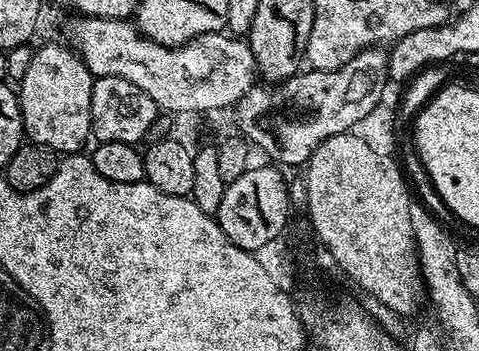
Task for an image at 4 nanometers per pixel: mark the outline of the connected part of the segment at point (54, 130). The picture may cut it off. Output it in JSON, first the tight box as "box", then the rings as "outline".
{"box":[17,42,95,156],"outline":[[[51,42],[48,46],[38,47],[25,76],[17,84],[24,135],[34,145],[49,148],[60,156],[80,153],[84,149],[83,145],[86,144],[87,138],[92,137],[91,97],[94,83],[95,78],[89,72],[89,68],[70,46],[66,44],[58,46],[57,43]]]}

